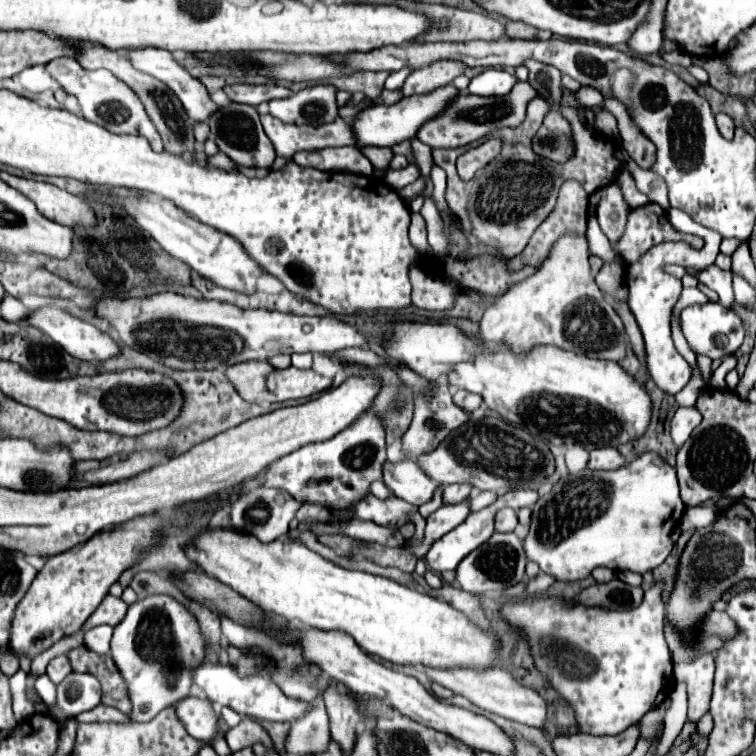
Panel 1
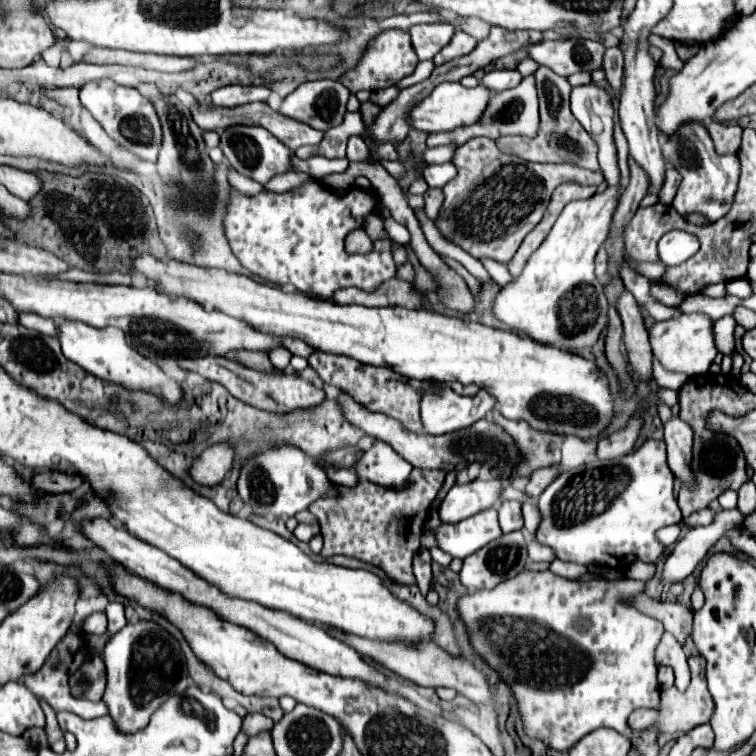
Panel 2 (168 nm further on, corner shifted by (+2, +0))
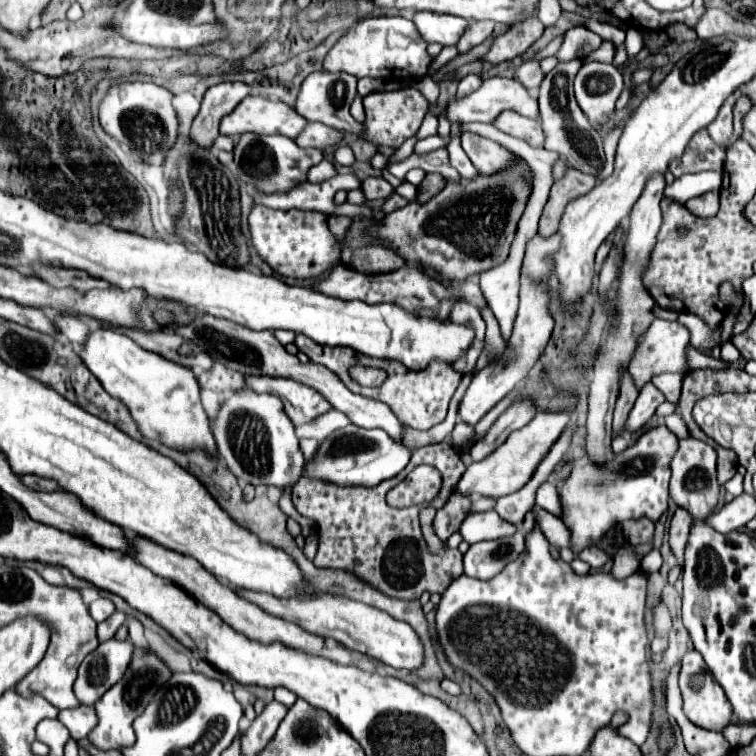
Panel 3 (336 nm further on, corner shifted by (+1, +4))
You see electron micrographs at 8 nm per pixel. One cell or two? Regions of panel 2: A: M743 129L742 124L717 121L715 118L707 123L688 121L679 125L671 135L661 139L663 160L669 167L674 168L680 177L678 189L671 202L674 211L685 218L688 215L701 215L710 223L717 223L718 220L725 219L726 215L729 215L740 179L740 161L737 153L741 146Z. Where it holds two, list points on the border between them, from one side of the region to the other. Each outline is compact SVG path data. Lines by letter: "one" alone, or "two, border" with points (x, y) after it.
A: two, border (705, 123), (714, 147), (722, 153), (730, 152), (736, 154)

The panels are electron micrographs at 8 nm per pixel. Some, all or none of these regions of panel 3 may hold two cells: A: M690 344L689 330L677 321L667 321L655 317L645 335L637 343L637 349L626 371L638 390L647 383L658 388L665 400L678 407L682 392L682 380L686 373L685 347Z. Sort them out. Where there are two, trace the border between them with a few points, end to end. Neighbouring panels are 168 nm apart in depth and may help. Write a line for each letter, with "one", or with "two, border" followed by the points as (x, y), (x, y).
A: two, border (683, 373), (681, 371), (674, 371), (672, 373), (655, 375), (650, 380), (651, 382)

